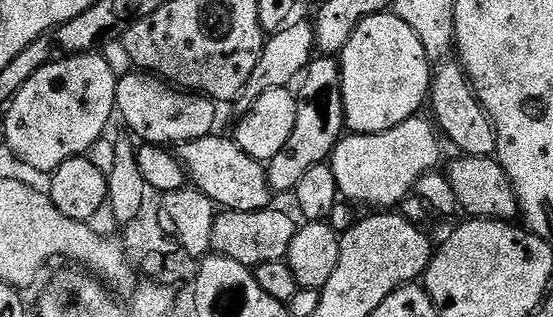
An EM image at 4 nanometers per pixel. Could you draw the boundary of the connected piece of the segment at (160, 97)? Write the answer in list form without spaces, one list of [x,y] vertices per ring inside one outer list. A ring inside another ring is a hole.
[[[154,74],[118,77],[115,106],[118,115],[123,115],[124,122],[131,127],[130,135],[135,138],[140,136],[140,141],[148,144],[178,146],[186,140],[200,140],[216,131],[216,101],[209,100],[202,94],[188,94],[186,91],[176,90]]]

